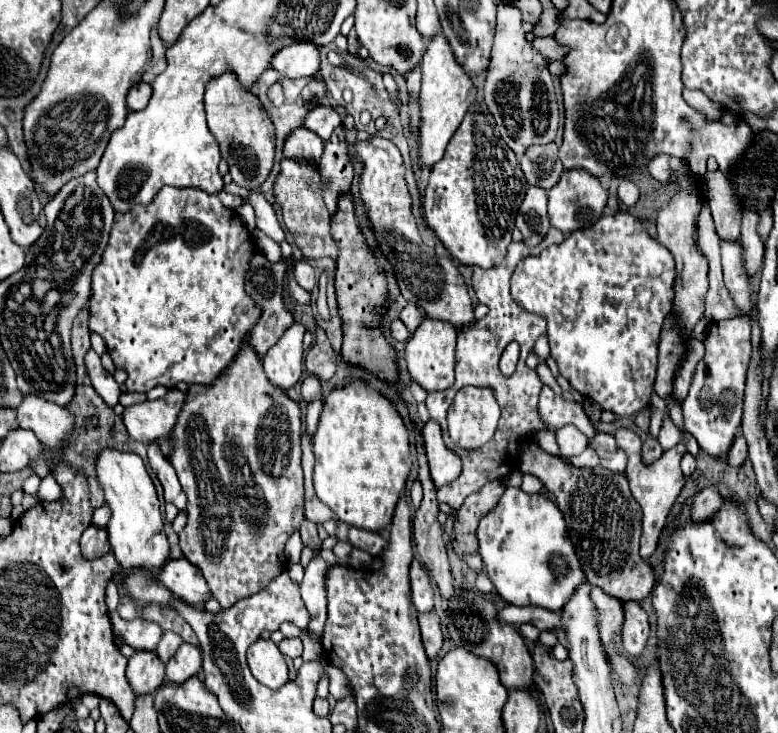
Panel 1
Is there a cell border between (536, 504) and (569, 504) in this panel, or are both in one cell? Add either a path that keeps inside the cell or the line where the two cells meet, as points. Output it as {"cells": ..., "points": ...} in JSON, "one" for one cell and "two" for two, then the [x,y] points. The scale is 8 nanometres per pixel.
{"cells":"two","points":[[545,492],[547,495],[551,495],[557,502],[558,508],[564,515],[568,532],[572,537],[577,557],[580,558],[586,580]]}

